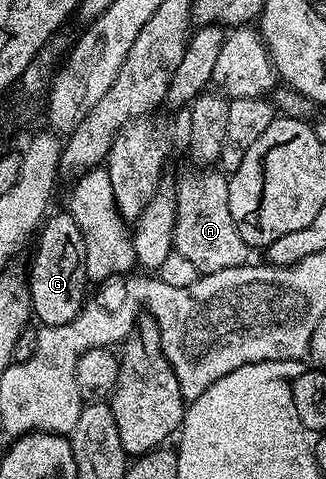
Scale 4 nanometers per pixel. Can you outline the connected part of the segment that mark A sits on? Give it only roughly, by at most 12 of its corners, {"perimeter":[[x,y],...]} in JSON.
{"perimeter":[[228,178],[175,183],[175,253],[200,274],[249,261]]}

